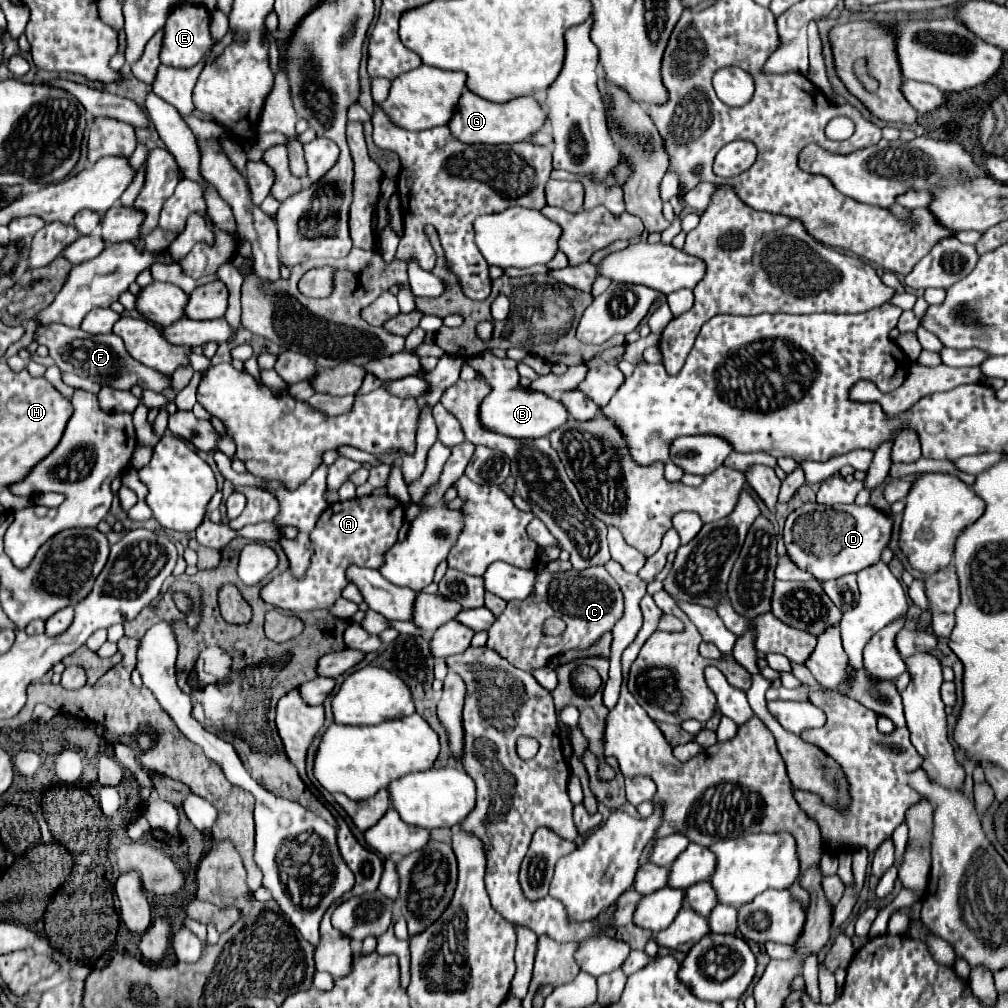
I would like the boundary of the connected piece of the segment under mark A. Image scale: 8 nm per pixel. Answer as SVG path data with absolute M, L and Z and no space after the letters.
M370 494L362 498L356 496L352 500L338 500L334 504L328 504L310 534L310 546L314 554L306 576L300 580L288 568L260 590L262 600L286 612L312 612L332 608L334 602L342 596L342 590L348 586L348 566L354 564L360 568L378 570L384 564L384 554L396 544L402 520L404 506L388 494Z

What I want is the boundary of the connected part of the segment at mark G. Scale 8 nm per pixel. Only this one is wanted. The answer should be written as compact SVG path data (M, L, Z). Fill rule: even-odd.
M466 90L462 94L460 106L454 112L448 126L458 140L468 142L468 144L474 144L474 142L514 144L514 142L528 140L544 124L546 124L546 112L534 96L522 96L522 98L514 98L510 102L504 102L504 104L498 104L498 102L488 102L488 100L480 98L478 94Z

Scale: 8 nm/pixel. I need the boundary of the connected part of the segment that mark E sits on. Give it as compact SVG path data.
M202 4L174 8L164 26L164 44L160 60L174 68L196 66L214 44L210 30L210 12Z

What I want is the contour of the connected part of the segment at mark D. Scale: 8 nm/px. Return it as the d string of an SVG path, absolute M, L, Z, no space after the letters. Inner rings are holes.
M808 502L796 508L784 526L784 544L792 562L814 574L818 580L832 580L880 562L884 548L890 544L894 520L872 504L816 504Z

